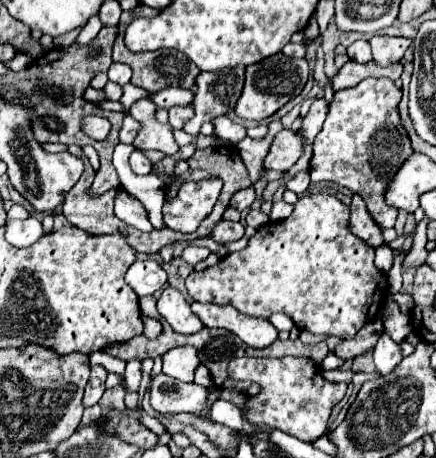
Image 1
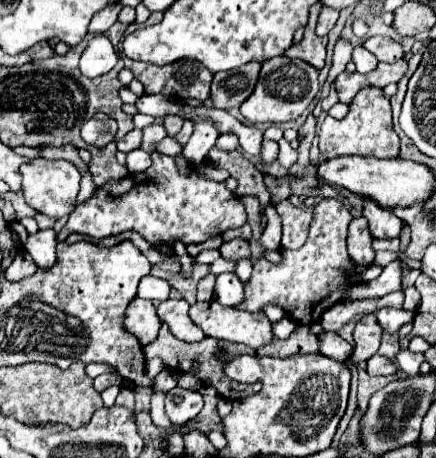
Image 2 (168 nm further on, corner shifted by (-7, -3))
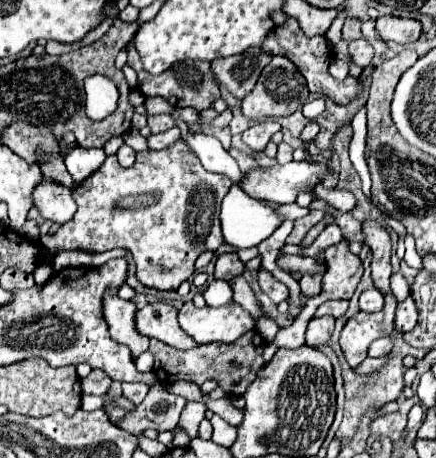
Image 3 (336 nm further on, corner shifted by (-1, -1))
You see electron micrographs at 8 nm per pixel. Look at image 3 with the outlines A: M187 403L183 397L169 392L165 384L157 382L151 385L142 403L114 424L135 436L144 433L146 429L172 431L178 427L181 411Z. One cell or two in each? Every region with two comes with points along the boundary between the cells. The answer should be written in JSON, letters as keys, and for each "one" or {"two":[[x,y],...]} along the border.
{"A":"one"}

